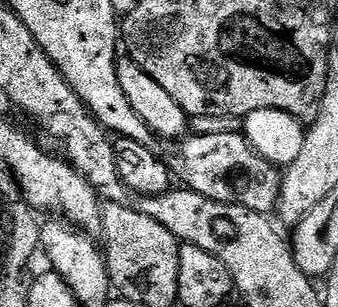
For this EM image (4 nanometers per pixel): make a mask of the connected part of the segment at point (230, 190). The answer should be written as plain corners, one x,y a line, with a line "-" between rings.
219,130
216,134
195,134
178,143
175,155
169,158
169,169
186,189
209,200
249,208
258,214
270,215
279,200
280,167
267,162
251,147
242,133

